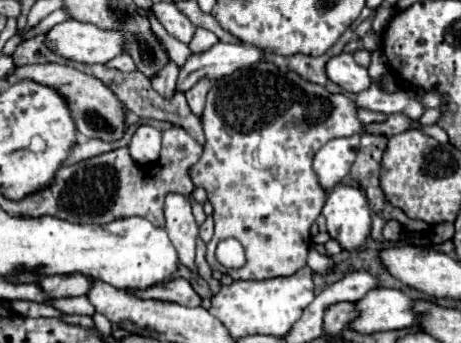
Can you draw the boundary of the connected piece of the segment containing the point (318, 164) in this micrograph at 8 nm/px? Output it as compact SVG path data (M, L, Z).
M359 137L331 139L327 141L313 159L313 171L319 177L321 187L341 181L349 171L359 151Z

